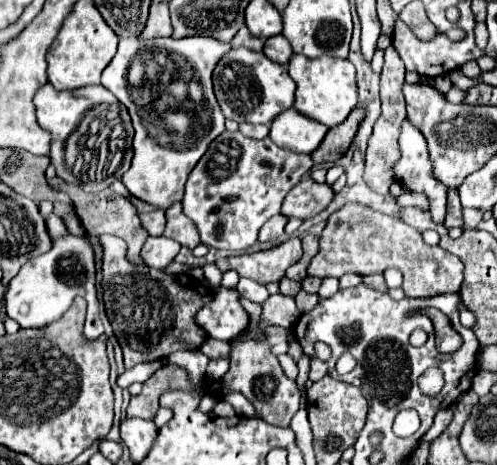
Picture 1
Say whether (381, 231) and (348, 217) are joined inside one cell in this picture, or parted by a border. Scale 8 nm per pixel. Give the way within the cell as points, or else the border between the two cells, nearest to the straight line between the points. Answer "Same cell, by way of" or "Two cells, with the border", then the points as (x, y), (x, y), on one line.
Same cell, by way of (365, 218)

